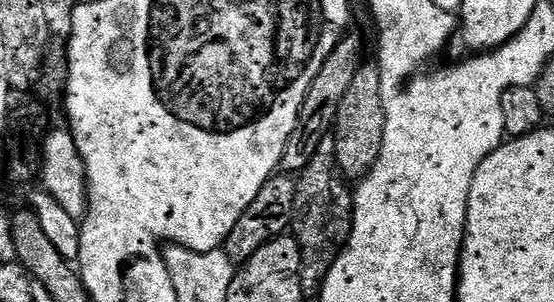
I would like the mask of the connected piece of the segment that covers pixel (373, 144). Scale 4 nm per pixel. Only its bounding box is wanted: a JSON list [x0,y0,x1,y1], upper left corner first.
[333,61,385,181]

